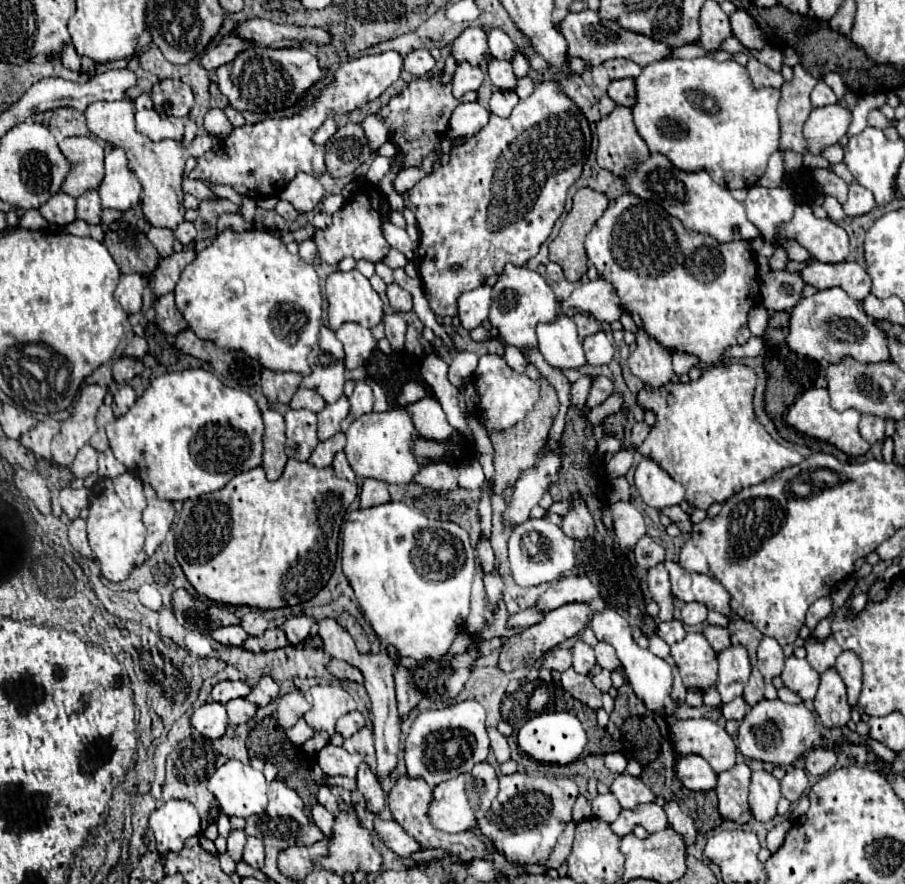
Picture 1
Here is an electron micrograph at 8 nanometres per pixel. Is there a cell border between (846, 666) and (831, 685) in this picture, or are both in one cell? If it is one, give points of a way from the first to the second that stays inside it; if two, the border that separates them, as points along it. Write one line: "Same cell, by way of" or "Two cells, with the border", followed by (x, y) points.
Two cells, with the border (833, 667), (835, 668), (835, 671), (837, 671), (837, 673), (841, 676), (841, 679), (845, 684), (847, 690), (847, 701), (854, 710)

